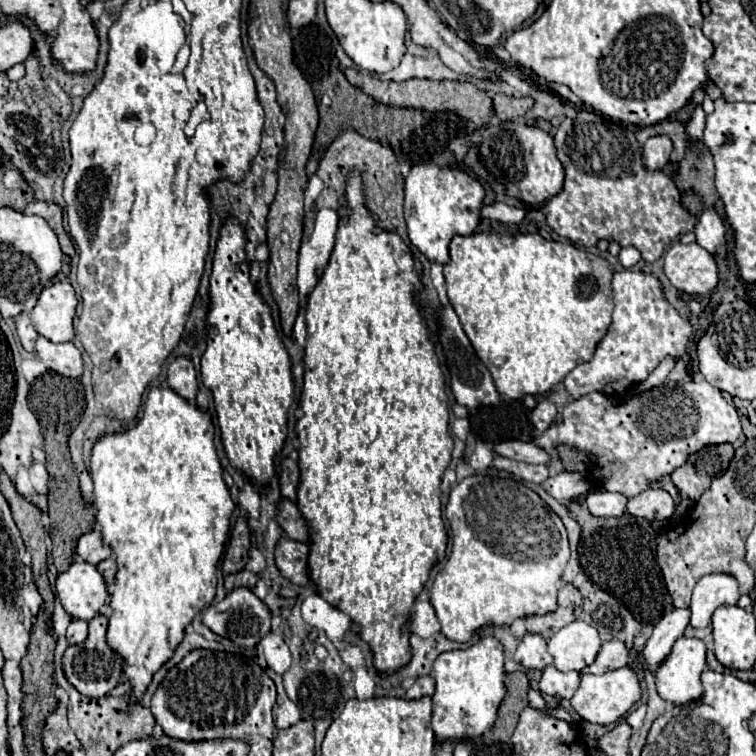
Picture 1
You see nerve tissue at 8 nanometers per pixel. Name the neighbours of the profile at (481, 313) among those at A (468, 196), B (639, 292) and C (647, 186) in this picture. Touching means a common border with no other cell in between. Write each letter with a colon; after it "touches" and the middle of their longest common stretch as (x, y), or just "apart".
A: touches (451, 240)
B: touches (602, 337)
C: touches (581, 247)

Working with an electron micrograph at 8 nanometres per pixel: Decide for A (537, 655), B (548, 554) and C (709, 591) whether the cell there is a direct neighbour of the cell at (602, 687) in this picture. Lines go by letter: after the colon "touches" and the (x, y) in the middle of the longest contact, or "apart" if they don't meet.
A: apart
B: apart
C: apart

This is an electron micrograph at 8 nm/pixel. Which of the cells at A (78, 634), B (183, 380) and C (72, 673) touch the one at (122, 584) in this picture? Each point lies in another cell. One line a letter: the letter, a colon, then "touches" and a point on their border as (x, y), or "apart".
A: apart
B: touches (179, 394)
C: touches (113, 649)

